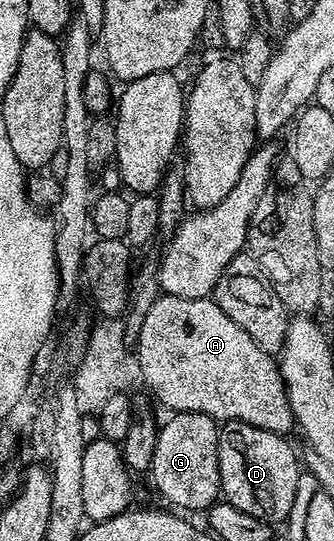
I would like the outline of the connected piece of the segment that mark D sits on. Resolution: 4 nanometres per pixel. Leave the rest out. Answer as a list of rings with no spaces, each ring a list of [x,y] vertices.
[[[235,419],[223,422],[218,429],[221,498],[271,525],[289,520],[300,474],[300,455],[290,448],[290,441],[285,435]]]

